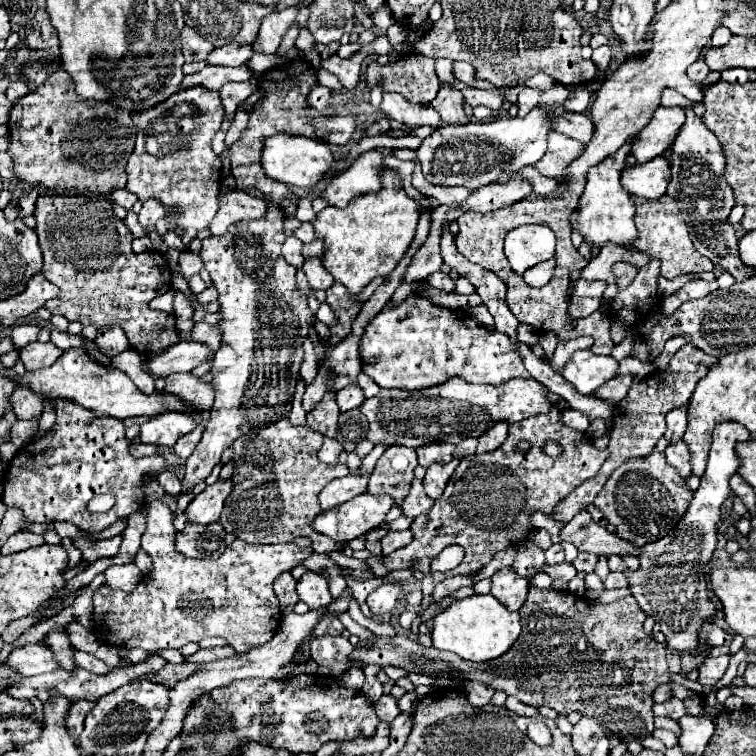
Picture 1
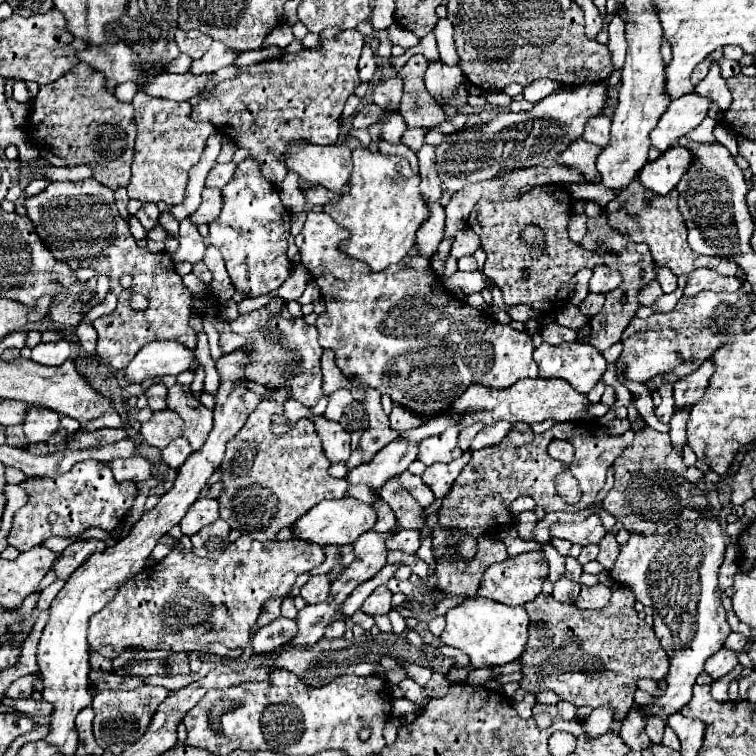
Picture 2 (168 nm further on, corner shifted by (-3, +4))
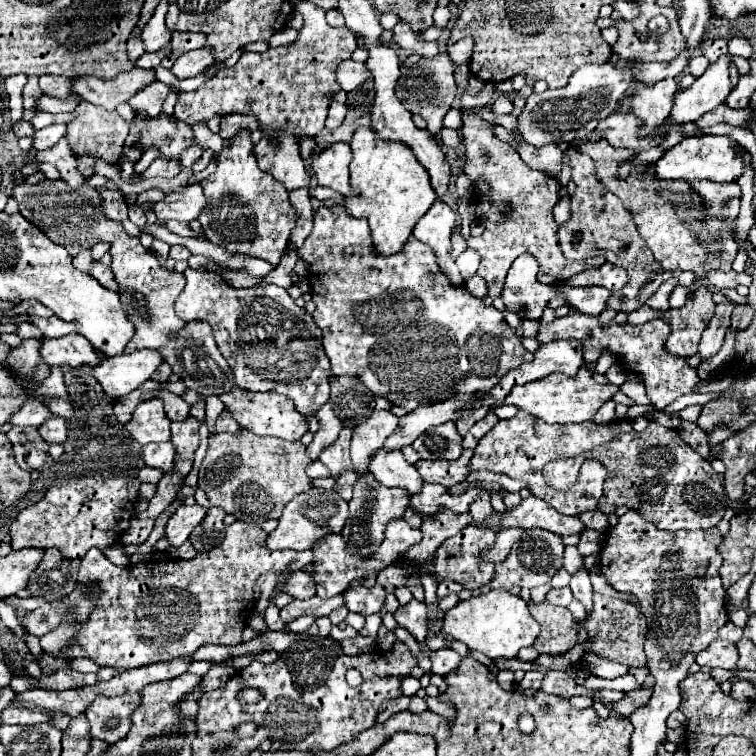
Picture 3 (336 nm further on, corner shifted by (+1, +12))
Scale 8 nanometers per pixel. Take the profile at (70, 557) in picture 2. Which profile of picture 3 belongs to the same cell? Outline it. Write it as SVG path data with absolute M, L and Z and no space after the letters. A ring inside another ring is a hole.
M56 548L44 550L40 564L36 572L30 574L26 586L30 596L42 596L46 602L66 598L74 590L78 566L80 560L66 560Z

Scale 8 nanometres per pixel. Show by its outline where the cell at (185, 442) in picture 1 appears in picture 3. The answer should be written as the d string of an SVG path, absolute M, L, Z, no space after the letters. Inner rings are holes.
M170 442L164 444L146 444L142 452L142 460L150 468L158 468L162 472L170 472L174 462L174 446Z

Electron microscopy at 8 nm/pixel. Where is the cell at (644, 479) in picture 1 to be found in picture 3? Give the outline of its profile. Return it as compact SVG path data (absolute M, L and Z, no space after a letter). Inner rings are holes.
M650 422L644 432L630 432L630 434L618 434L614 440L594 448L590 458L598 460L602 466L606 466L608 476L604 482L604 494L598 502L598 510L604 514L614 512L618 506L628 506L636 510L640 516L644 516L648 522L652 522L660 530L708 530L716 526L724 512L730 508L728 494L724 490L722 476L716 474L708 460L704 460L696 450L692 450L674 428L664 428L656 422Z

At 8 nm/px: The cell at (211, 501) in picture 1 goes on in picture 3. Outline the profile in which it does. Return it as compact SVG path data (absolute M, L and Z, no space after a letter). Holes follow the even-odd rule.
M182 504L182 506L176 510L176 514L166 522L164 536L168 538L168 544L174 546L174 548L182 546L182 544L188 540L192 528L198 526L198 522L202 520L204 514L206 514L206 508L202 508L202 506L198 506L198 504L194 504L194 506Z

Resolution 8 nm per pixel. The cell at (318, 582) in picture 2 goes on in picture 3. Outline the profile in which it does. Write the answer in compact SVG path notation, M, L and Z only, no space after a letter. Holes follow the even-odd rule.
M294 572L288 576L288 580L284 580L280 584L280 590L290 594L292 598L298 598L298 600L308 600L312 598L316 592L314 592L314 578L310 576L310 572Z

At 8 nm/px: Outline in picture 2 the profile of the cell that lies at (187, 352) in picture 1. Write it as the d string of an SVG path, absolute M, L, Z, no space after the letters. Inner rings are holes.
M150 342L146 344L138 356L128 364L126 378L130 382L140 384L146 378L156 378L164 374L178 376L188 370L196 362L194 350L186 348L178 342Z

